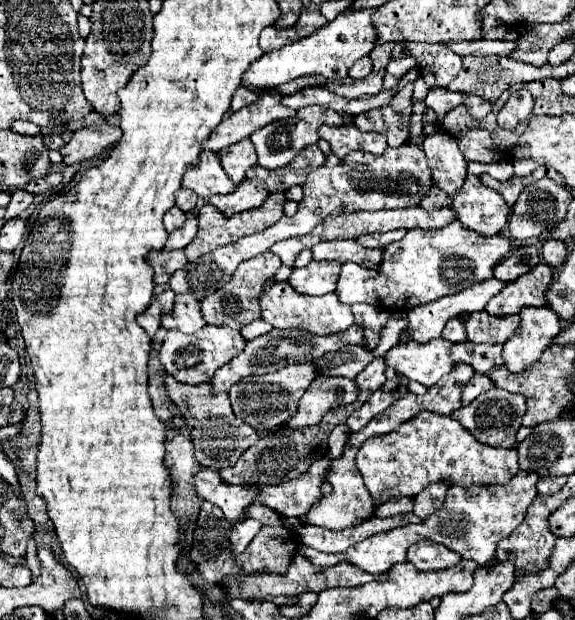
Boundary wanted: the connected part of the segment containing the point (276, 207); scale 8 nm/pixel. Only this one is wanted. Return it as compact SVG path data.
M282 192L270 194L268 200L266 200L260 208L252 208L252 210L248 210L248 212L238 212L238 214L232 214L232 216L222 214L222 212L220 212L216 206L212 206L212 204L204 204L204 206L200 208L200 212L198 212L198 222L200 222L198 234L196 234L196 238L184 248L184 254L186 254L188 262L196 260L196 258L202 256L202 254L212 252L212 250L216 250L216 248L220 248L220 246L232 244L232 242L236 242L236 240L242 238L242 236L256 234L256 232L260 232L260 230L264 230L264 228L276 224L276 222L284 216L284 214L282 214L284 202L286 202L286 196L284 196Z

